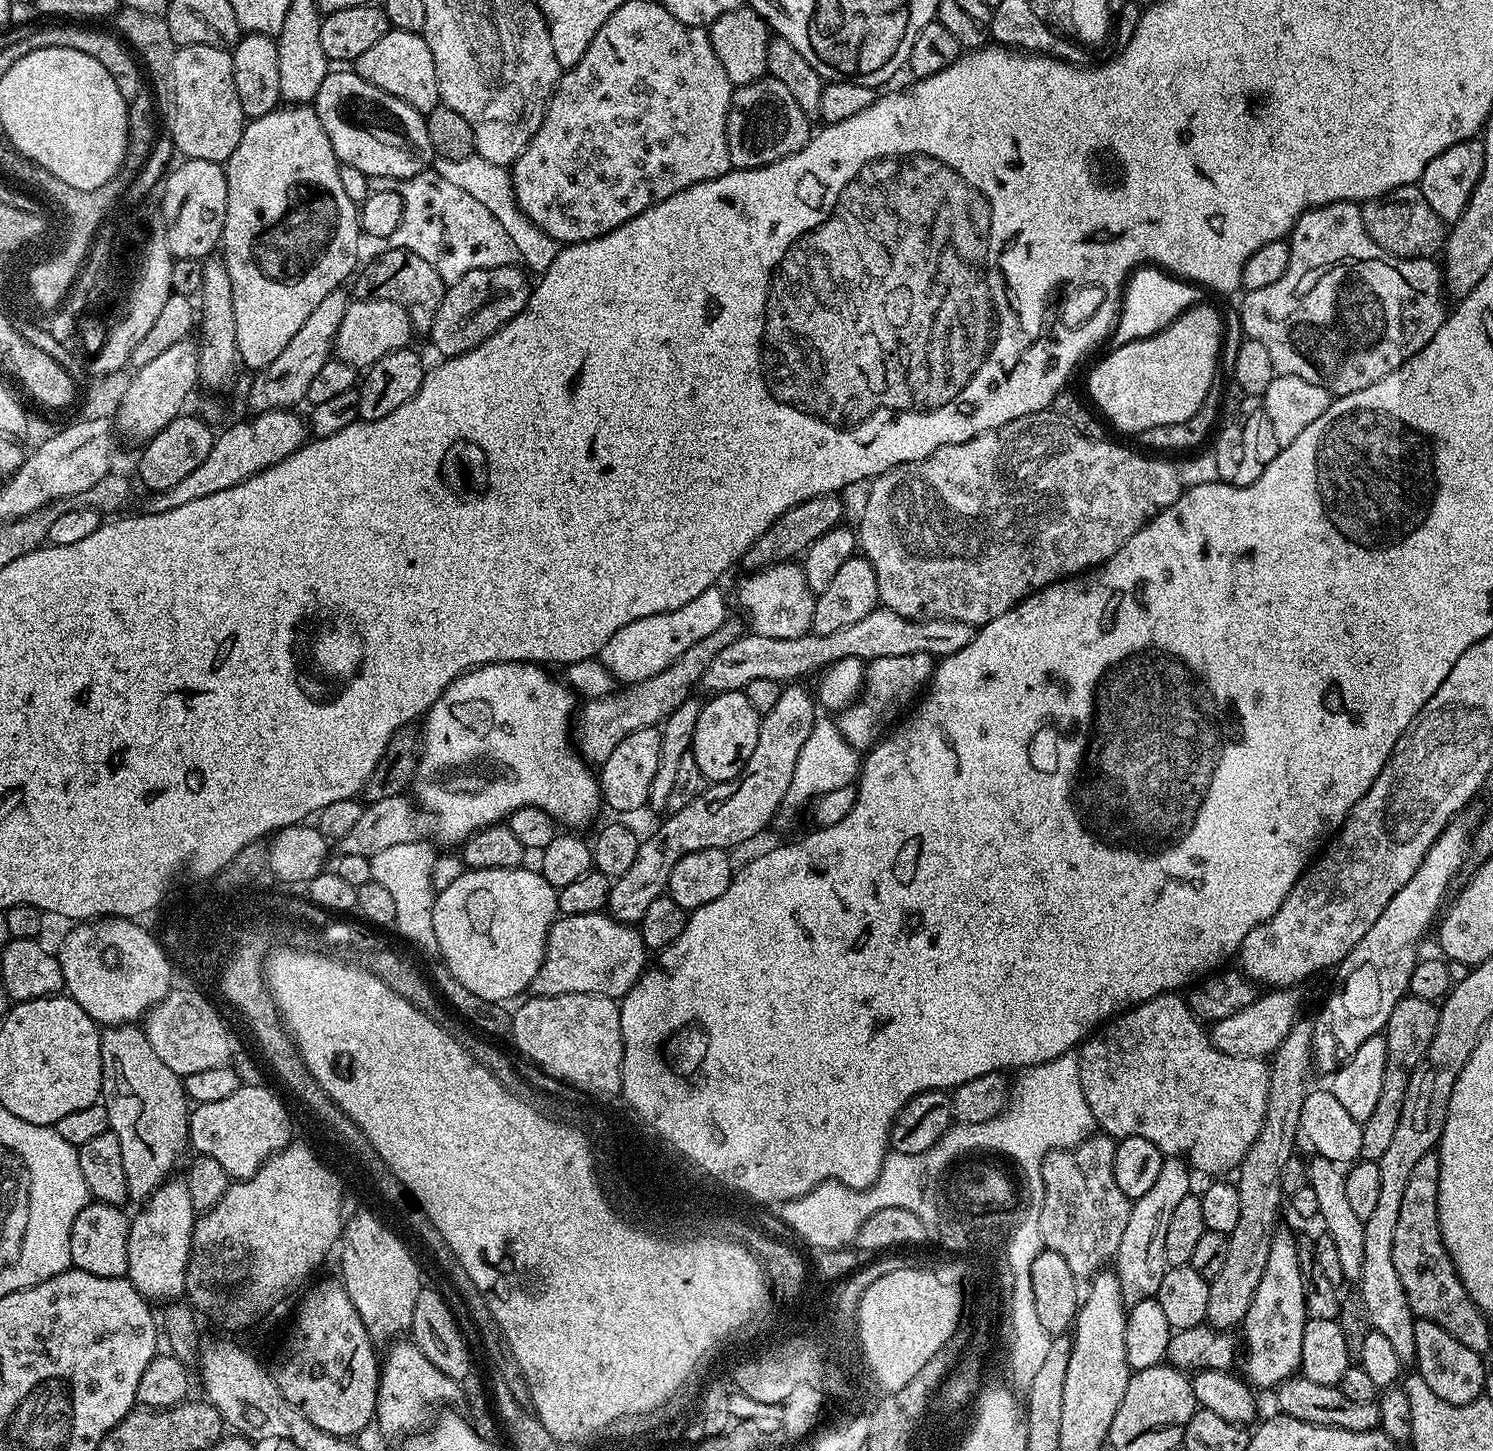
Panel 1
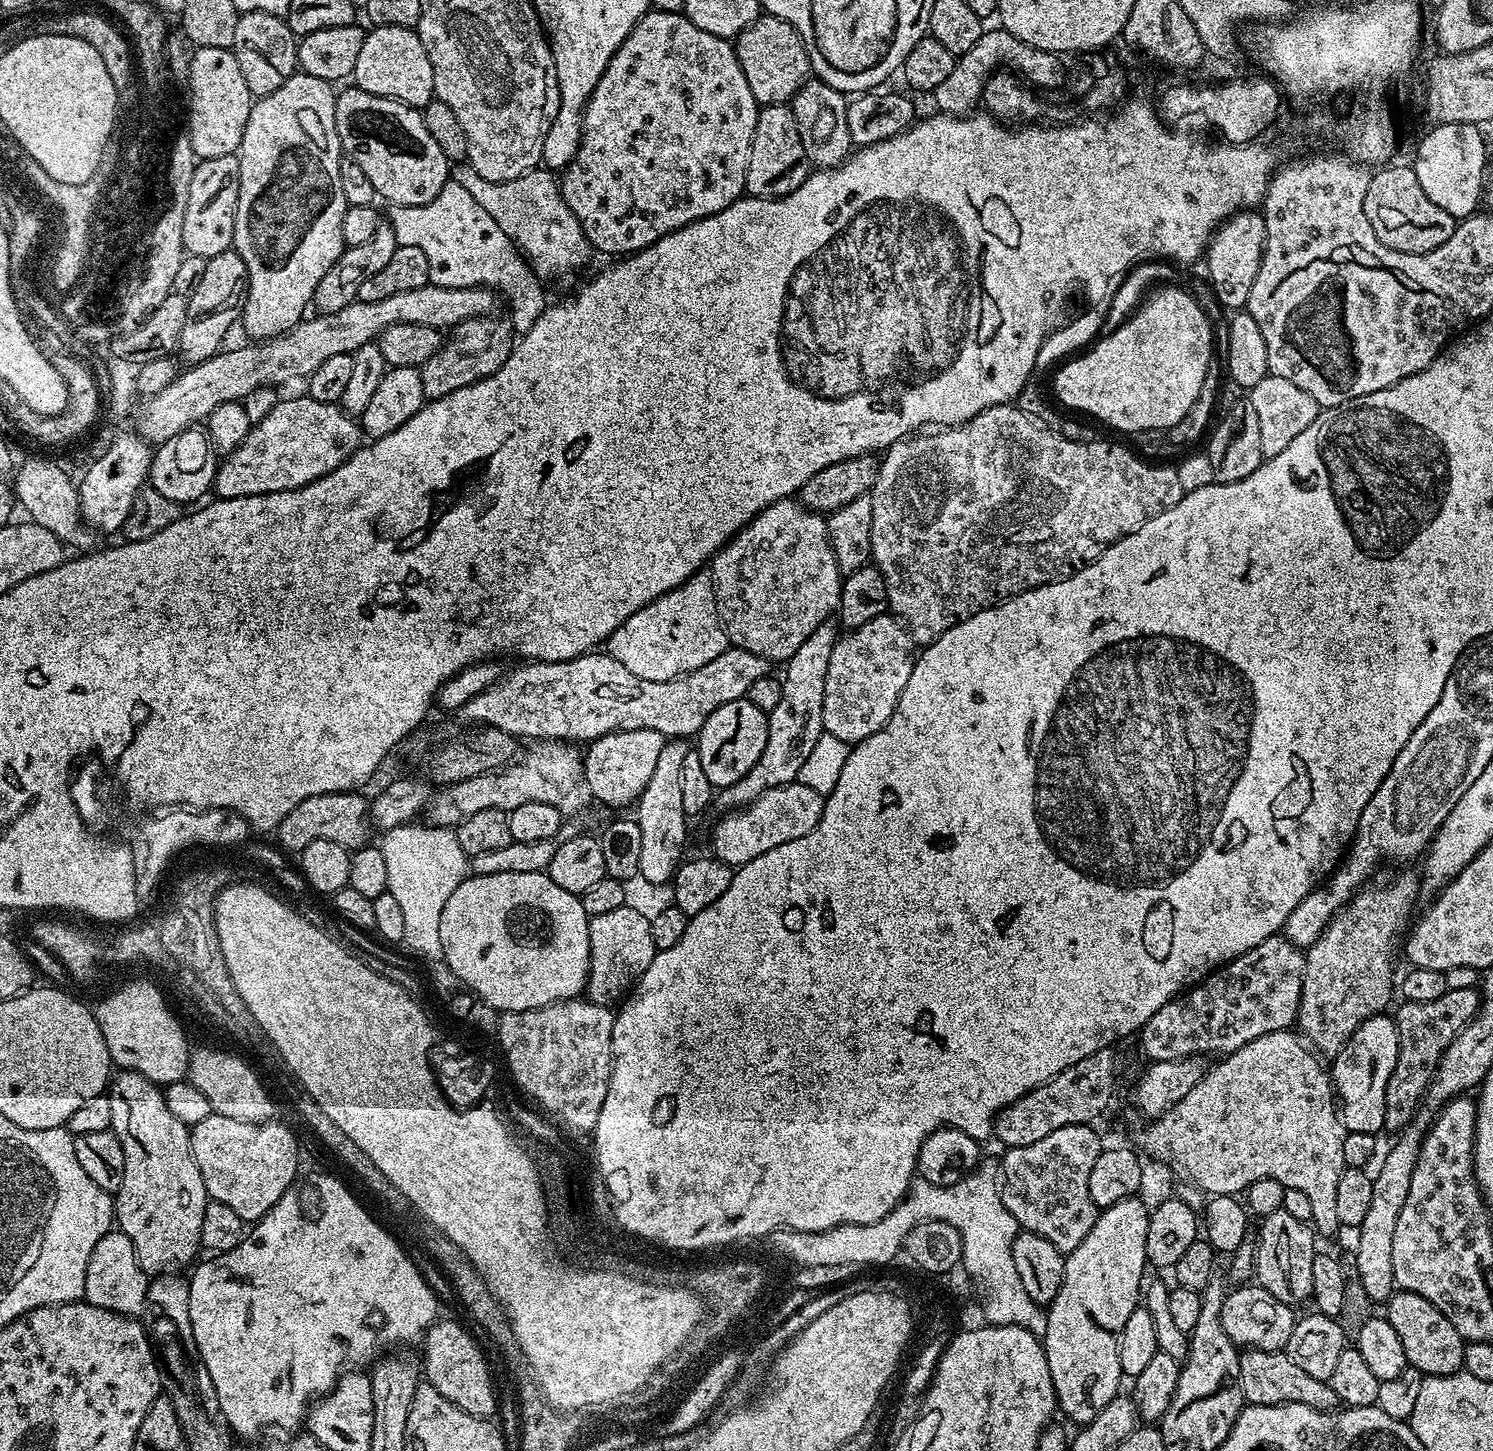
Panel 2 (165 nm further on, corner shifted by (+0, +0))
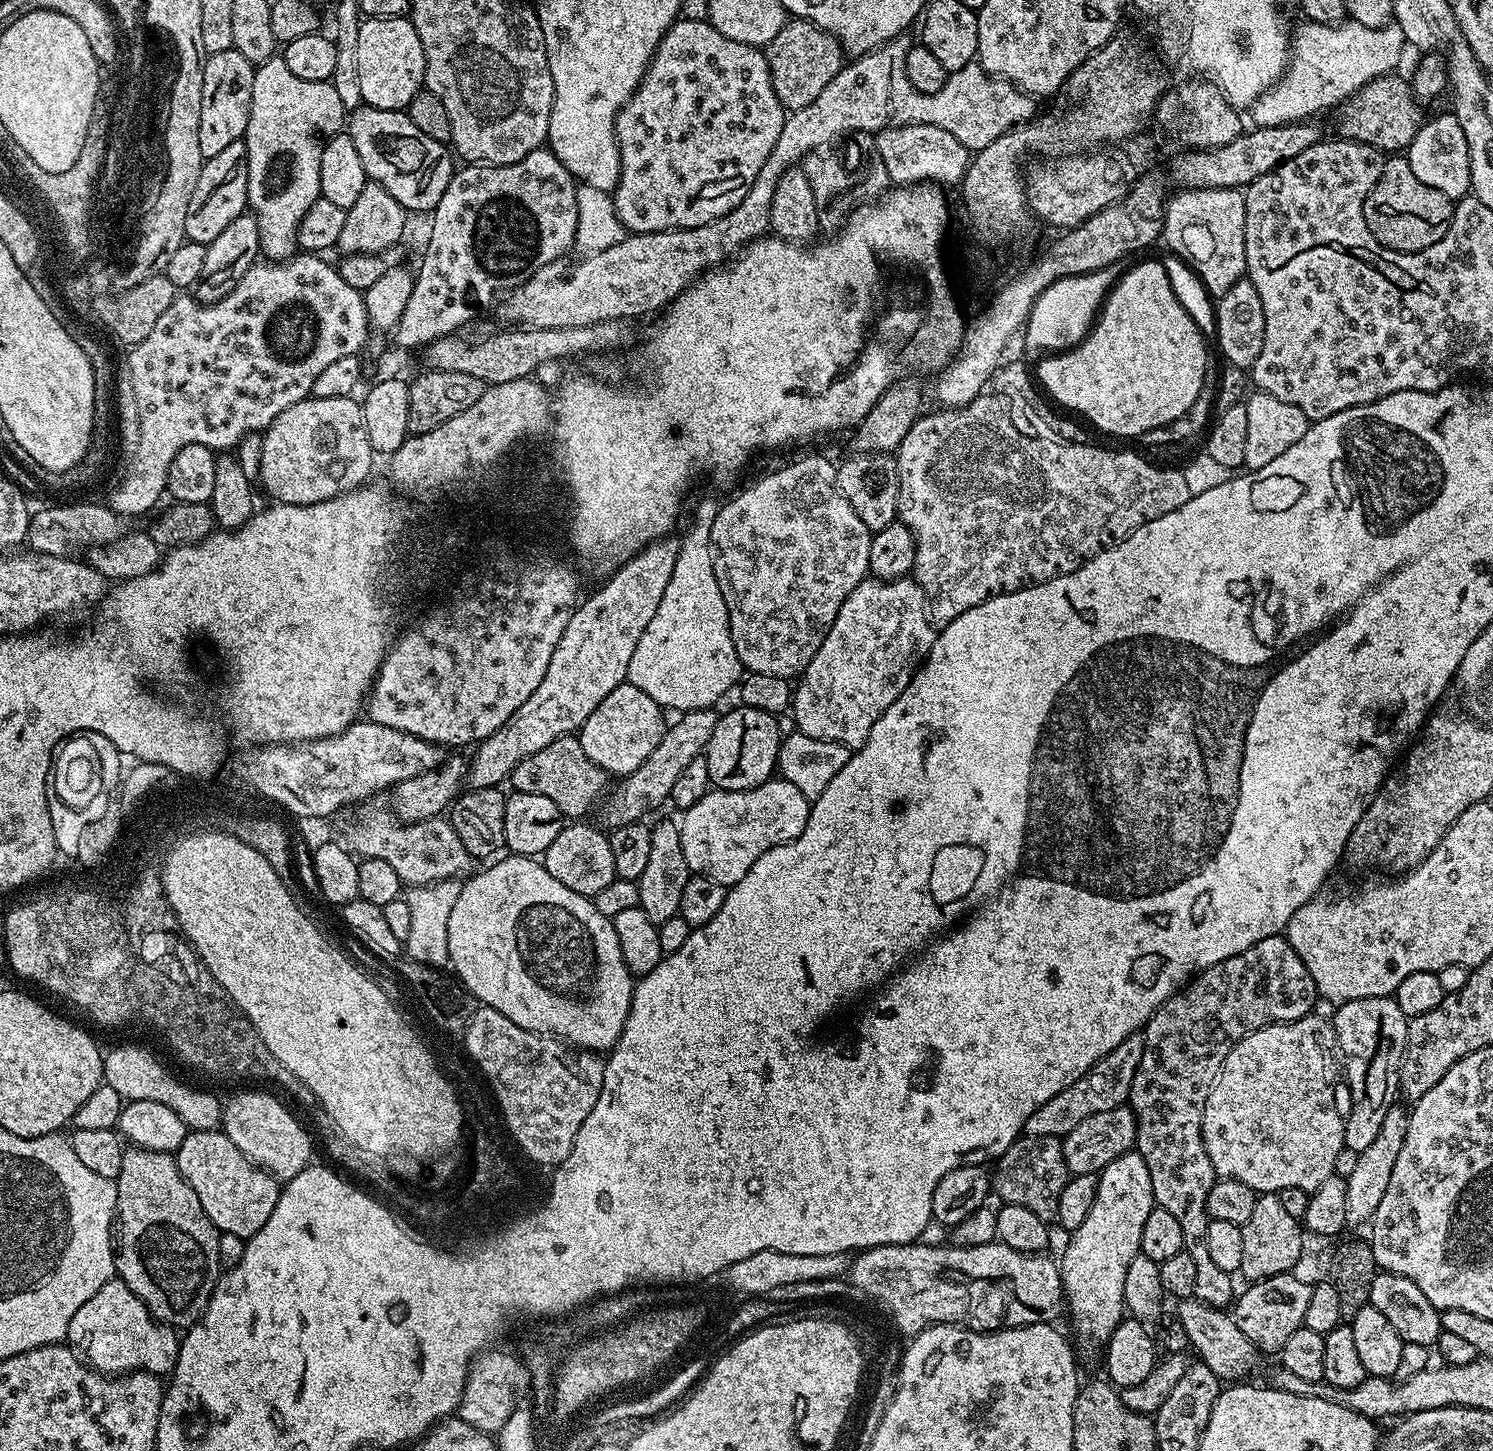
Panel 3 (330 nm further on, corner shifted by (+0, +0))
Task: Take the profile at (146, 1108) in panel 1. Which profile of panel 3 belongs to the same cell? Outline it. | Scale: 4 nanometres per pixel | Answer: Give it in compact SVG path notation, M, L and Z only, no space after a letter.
M139 1146L125 1147L122 1170L115 1180L118 1198L116 1199L115 1223L118 1225L118 1239L114 1244L116 1276L146 1306L153 1318L177 1330L187 1330L202 1318L212 1297L217 1280L222 1275L222 1265L218 1254L220 1233L206 1218L198 1194L190 1190L190 1182L182 1178L176 1165L176 1157L170 1152L156 1152L152 1148Z

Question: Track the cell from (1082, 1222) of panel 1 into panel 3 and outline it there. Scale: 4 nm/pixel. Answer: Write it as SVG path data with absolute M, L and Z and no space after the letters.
M1025 1135L1000 1155L994 1167L996 1173L991 1173L990 1184L1003 1203L1026 1206L1026 1210L1038 1214L1038 1218L1055 1221L1060 1195L1070 1179L1068 1167L1064 1164L1064 1149L1057 1137Z

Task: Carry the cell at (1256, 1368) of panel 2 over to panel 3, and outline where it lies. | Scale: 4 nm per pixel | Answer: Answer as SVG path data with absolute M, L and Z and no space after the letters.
M1195 1298L1181 1300L1175 1306L1175 1319L1182 1326L1182 1330L1186 1330L1191 1351L1200 1355L1197 1356L1199 1363L1210 1366L1210 1370L1214 1370L1214 1374L1222 1382L1243 1381L1247 1377L1244 1375L1256 1364L1258 1350L1250 1342L1250 1338L1246 1338L1246 1334L1238 1330L1232 1315L1219 1308L1213 1308L1210 1304L1203 1304Z

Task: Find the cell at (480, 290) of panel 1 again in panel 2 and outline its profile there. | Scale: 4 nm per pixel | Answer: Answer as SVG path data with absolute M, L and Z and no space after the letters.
M477 314L463 320L461 324L453 324L440 349L420 365L424 395L428 400L437 400L462 386L474 383L475 380L493 376L502 366L502 362L506 362L512 352L513 328L503 315L488 315L492 314Z

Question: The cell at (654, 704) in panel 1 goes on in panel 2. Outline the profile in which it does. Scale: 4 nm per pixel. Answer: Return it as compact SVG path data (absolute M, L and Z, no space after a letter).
M537 740L519 753L518 759L494 772L484 772L469 780L441 787L426 805L426 816L431 823L441 828L452 828L461 824L470 814L478 810L502 810L513 812L526 802L546 802L559 805L581 783L584 774L582 752L575 743L567 740Z

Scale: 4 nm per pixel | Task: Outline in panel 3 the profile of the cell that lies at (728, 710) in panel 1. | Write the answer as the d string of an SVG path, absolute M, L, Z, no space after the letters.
M735 707L719 717L703 753L710 766L711 787L721 792L750 790L773 779L777 771L776 759L780 753L781 721L762 710Z

